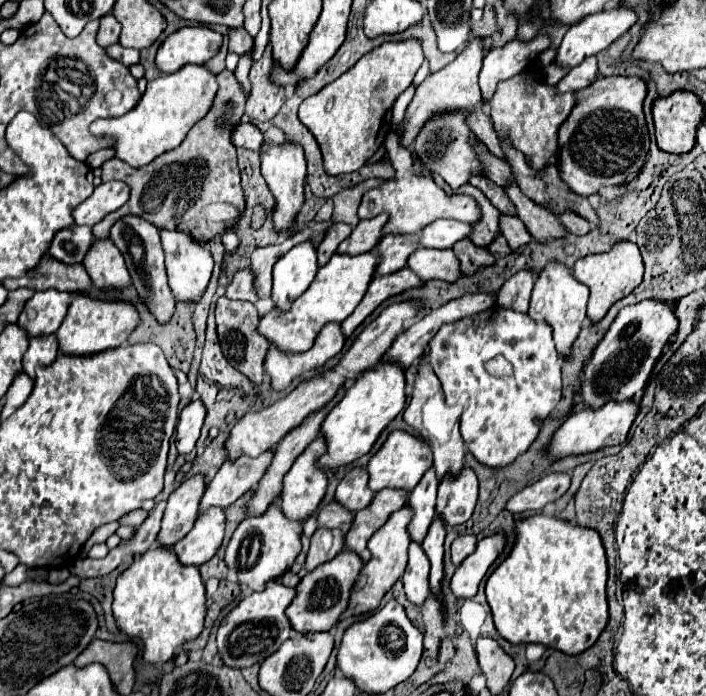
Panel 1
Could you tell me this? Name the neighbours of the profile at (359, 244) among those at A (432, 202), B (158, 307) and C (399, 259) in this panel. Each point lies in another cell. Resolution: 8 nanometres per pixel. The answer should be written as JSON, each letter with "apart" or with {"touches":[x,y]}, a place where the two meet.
{"A":{"touches":[377,215]},"B":"apart","C":{"touches":[377,242]}}

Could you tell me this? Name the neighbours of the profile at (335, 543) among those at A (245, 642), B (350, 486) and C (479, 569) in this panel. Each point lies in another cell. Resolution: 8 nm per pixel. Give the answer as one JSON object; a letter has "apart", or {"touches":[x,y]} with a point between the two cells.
{"A":"apart","B":"apart","C":"apart"}

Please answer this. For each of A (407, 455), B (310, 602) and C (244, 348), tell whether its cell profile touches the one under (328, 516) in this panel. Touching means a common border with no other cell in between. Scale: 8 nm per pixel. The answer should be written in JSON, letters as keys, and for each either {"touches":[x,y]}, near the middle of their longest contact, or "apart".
{"A":"apart","B":"apart","C":"apart"}

